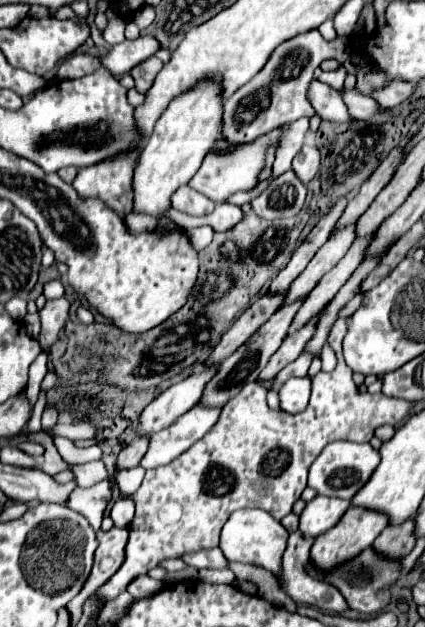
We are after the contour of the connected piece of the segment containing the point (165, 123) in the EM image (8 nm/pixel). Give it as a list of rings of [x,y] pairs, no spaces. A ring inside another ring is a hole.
[[[211,76],[207,82],[201,82],[201,86],[181,94],[169,104],[137,160],[133,176],[133,212],[161,218],[171,210],[171,196],[175,190],[195,176],[203,156],[221,136],[221,110],[217,76]]]

